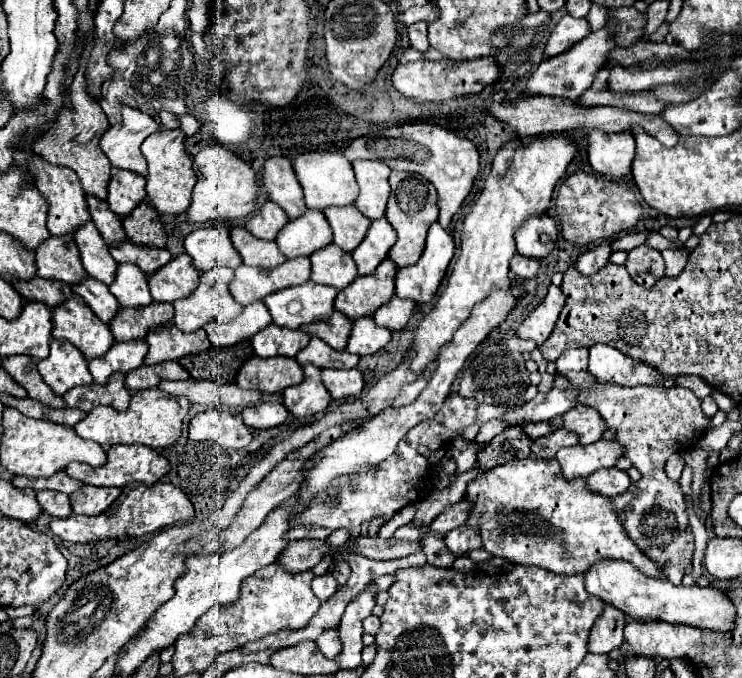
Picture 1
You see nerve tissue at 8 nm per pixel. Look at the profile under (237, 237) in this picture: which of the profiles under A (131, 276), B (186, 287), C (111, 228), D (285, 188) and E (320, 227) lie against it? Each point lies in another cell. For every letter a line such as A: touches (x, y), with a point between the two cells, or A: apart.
A: apart
B: apart
C: apart
D: apart
E: touches (279, 250)

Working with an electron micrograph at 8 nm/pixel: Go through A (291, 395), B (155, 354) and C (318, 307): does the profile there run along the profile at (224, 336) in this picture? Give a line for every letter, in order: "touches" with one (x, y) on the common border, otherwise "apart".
A: apart
B: touches (207, 336)
C: touches (268, 310)

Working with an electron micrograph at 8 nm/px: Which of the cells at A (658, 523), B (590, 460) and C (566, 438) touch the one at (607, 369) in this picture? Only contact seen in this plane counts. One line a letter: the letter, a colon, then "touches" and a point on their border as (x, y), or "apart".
A: touches (637, 385)
B: apart
C: apart

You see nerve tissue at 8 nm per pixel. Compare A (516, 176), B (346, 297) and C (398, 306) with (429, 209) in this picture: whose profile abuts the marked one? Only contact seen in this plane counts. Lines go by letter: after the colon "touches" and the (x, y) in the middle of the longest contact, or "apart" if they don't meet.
A: apart
B: touches (392, 262)
C: apart

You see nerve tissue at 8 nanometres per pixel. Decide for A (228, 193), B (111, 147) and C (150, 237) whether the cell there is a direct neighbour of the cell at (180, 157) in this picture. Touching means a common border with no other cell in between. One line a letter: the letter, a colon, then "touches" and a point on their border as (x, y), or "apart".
A: touches (191, 192)
B: touches (145, 139)
C: touches (153, 206)

